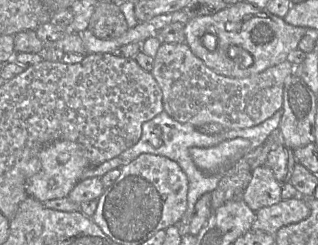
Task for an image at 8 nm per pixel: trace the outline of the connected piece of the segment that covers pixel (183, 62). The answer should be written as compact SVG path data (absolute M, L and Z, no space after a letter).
M162 43L153 58L151 73L162 91L164 111L174 120L188 123L194 127L217 123L225 129L244 129L256 126L283 106L283 87L285 80L292 74L292 64L285 60L265 71L246 78L233 78L217 74L197 58L188 45L184 43Z

